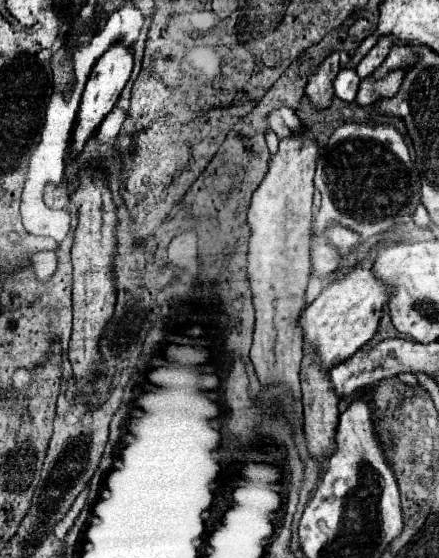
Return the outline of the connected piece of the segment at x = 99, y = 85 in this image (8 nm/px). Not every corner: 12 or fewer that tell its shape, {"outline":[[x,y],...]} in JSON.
{"outline":[[124,42],[92,68],[72,132],[72,158],[118,102],[134,64]]}

